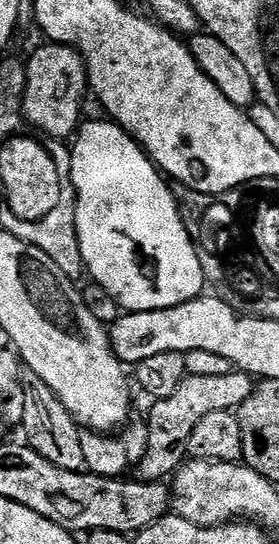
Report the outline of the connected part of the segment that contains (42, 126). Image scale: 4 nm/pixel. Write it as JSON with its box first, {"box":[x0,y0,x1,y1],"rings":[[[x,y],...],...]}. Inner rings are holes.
{"box":[23,42,89,141],"rings":[[[44,42],[44,45],[26,60],[23,119],[29,120],[37,128],[37,133],[54,140],[67,141],[82,123],[80,111],[84,108],[84,95],[87,97],[89,92],[88,68],[79,52],[75,48],[69,48],[67,44]]]}

